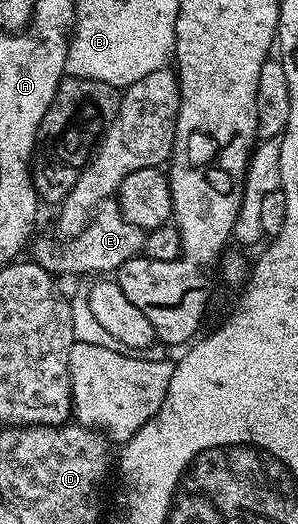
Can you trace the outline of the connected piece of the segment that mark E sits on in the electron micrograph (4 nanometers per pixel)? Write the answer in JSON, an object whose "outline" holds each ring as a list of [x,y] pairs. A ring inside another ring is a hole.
{"outline":[[[112,197],[95,208],[91,219],[87,222],[87,228],[70,241],[54,243],[51,239],[36,238],[33,243],[33,248],[35,247],[33,259],[55,277],[115,273],[121,265],[125,265],[125,261],[144,254],[144,236],[145,232],[140,227],[125,221],[119,208],[118,198]]]}

